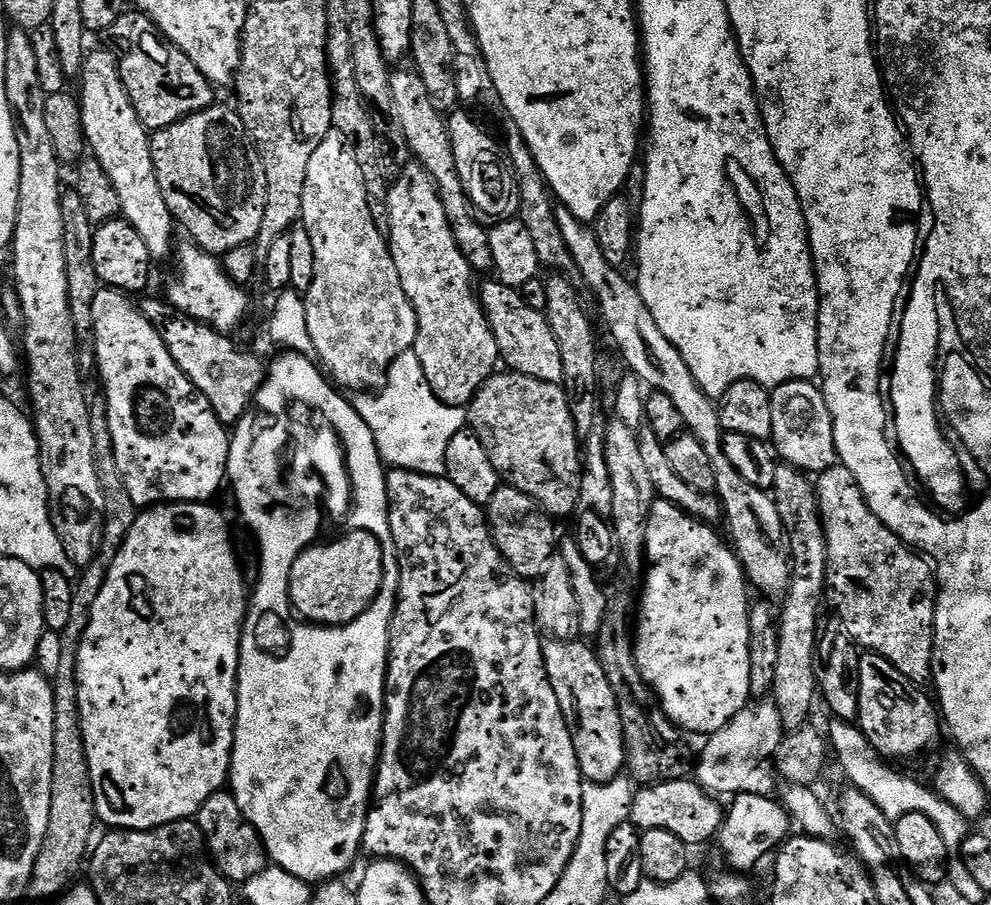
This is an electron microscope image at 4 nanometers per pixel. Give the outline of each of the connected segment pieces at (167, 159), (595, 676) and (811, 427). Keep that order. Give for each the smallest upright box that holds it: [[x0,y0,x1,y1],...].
[[150,102,268,258],[544,638,628,784],[771,380,837,474]]

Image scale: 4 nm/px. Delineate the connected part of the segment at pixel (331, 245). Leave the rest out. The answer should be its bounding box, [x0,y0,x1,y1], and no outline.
[302,131,418,390]

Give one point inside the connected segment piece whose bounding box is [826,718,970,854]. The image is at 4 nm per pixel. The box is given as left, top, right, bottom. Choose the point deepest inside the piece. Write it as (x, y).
(894, 794)

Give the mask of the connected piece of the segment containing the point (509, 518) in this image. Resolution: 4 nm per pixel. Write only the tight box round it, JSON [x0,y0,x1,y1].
[486,486,558,582]

